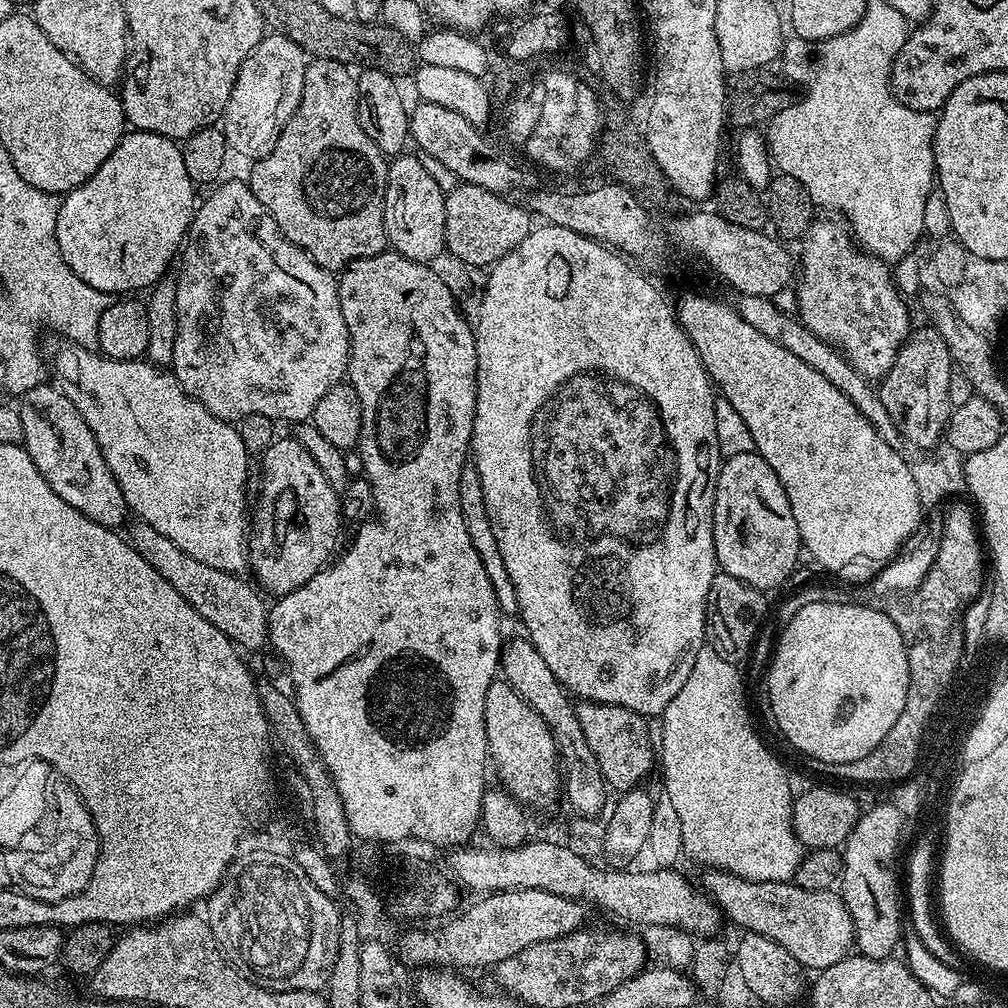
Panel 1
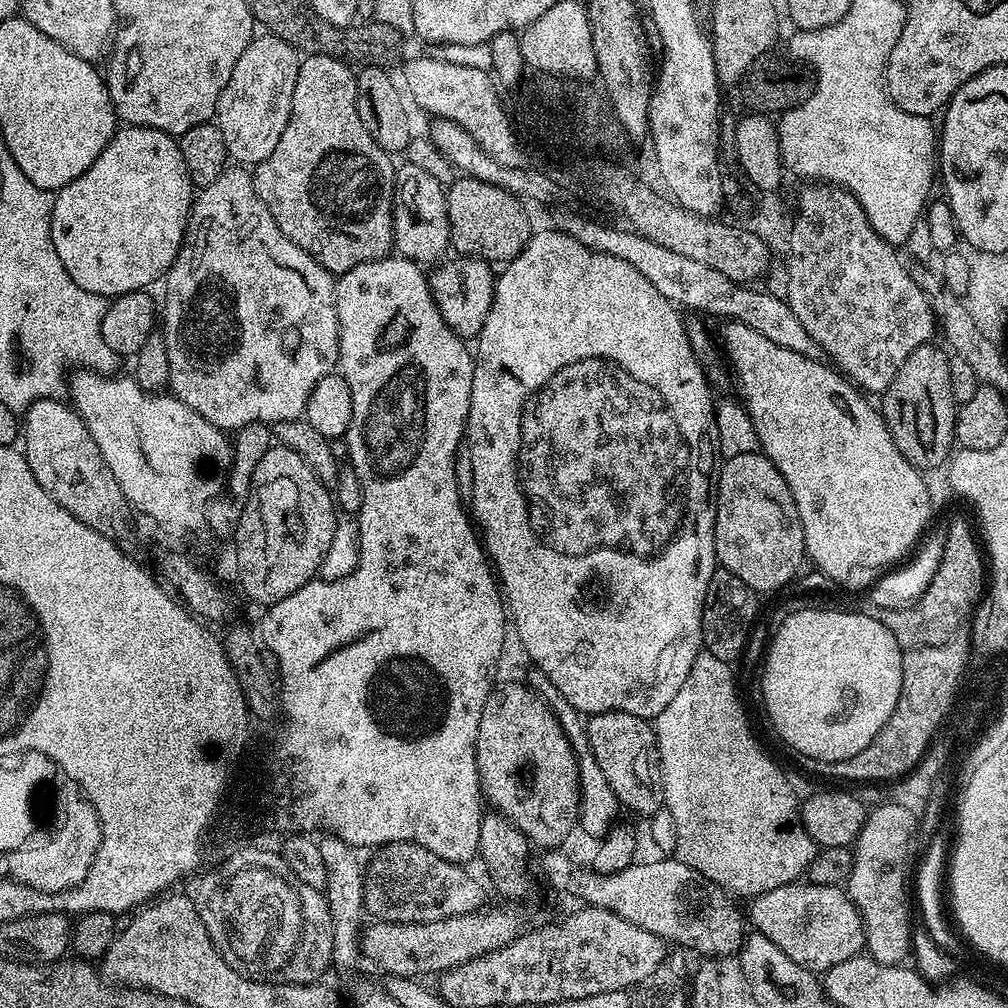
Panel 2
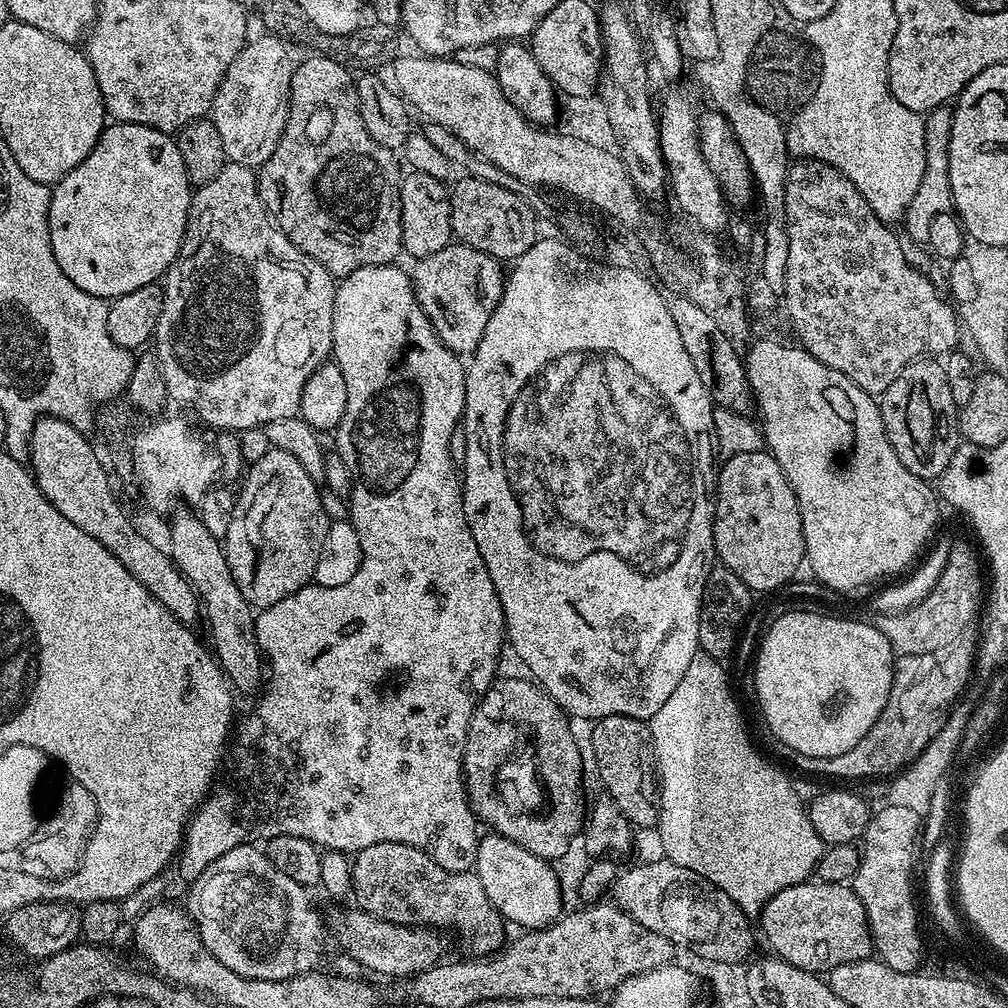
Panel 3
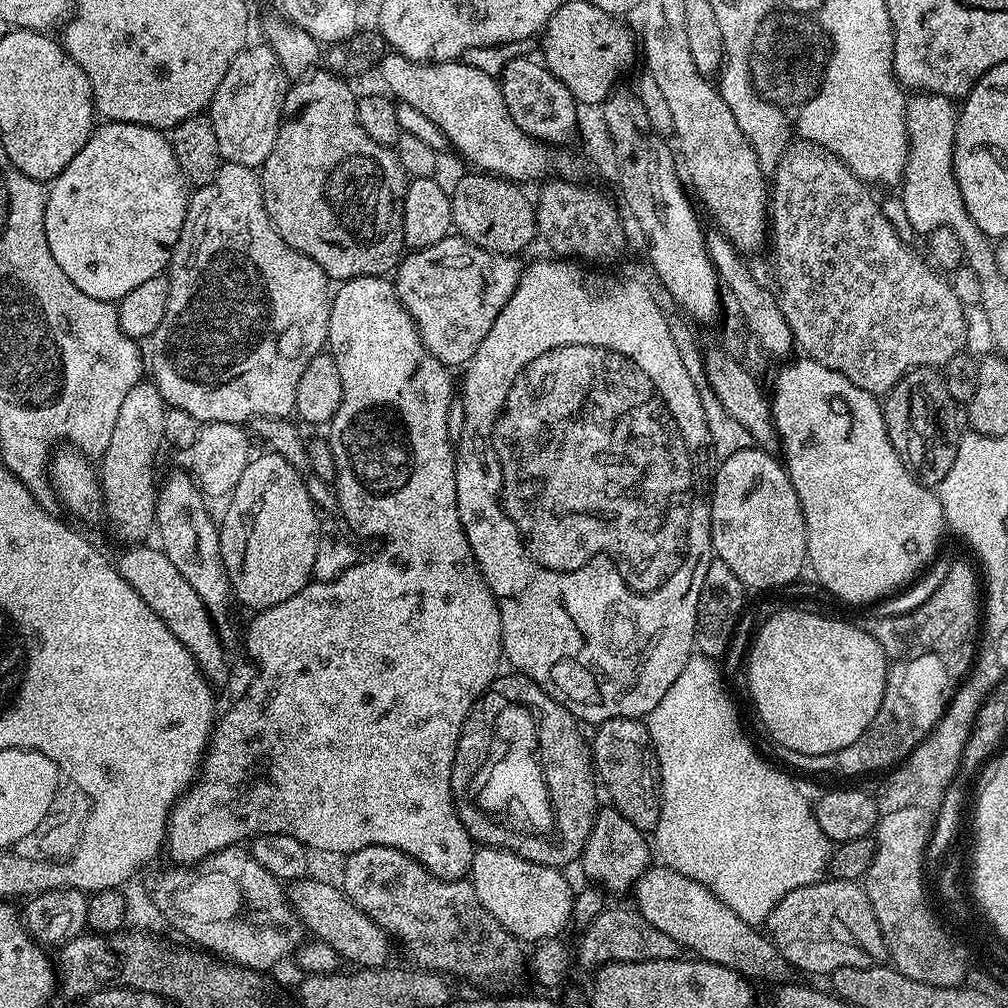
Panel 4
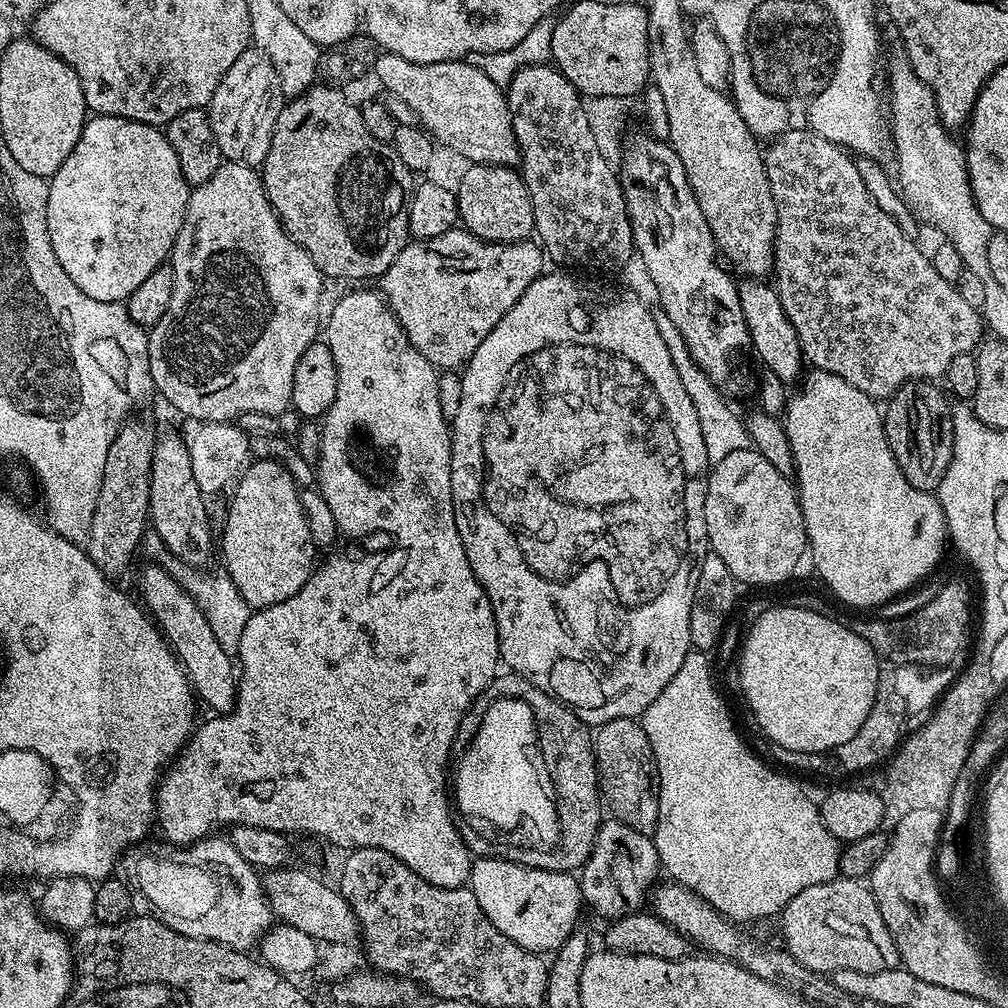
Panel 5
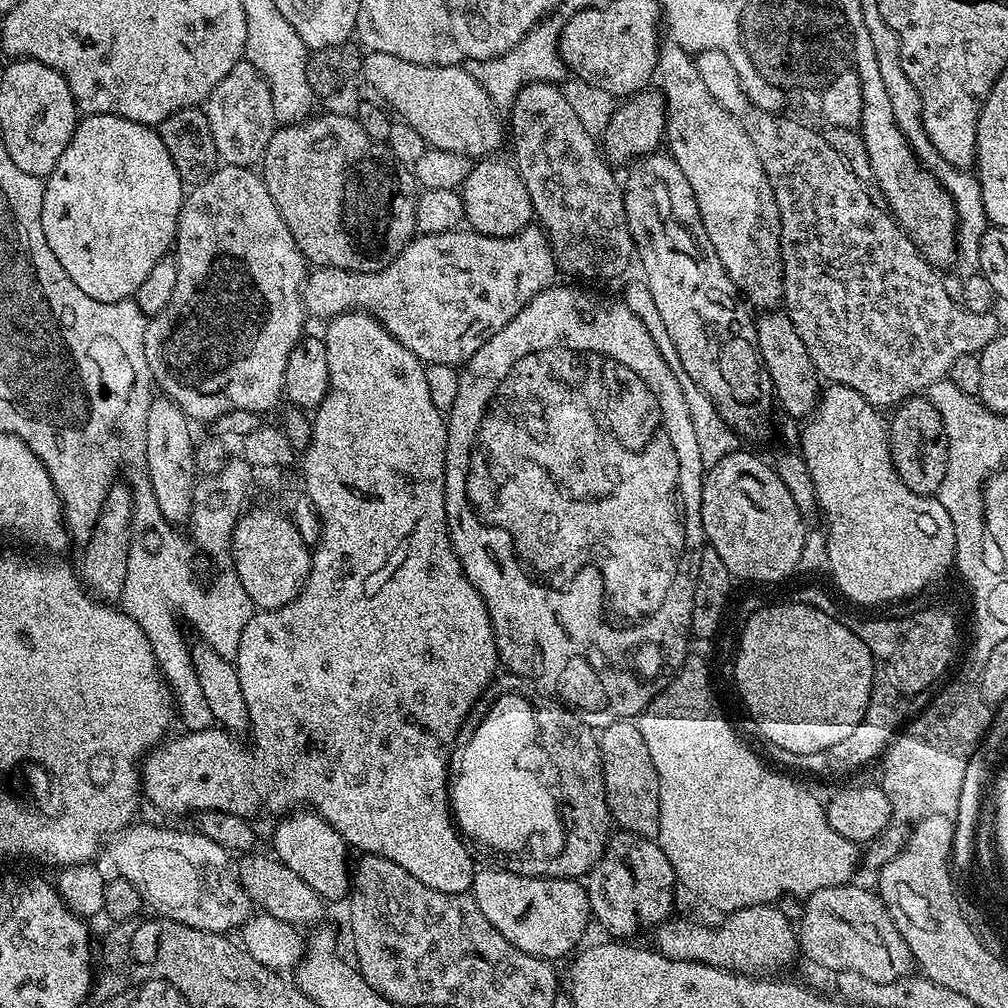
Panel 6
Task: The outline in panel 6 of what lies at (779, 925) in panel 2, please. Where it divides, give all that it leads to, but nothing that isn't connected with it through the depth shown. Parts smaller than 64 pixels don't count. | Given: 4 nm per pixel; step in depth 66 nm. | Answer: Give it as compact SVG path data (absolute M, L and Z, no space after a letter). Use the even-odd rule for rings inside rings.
M856 882L842 886L830 886L826 890L818 890L803 901L804 913L798 920L798 939L800 952L808 960L813 960L820 968L829 968L832 974L837 972L853 972L862 974L862 978L870 978L870 982L894 982L898 978L913 975L914 961L910 954L910 946L906 946L906 938L898 934L898 926L894 926L894 918L880 901L879 895L868 888L859 888Z

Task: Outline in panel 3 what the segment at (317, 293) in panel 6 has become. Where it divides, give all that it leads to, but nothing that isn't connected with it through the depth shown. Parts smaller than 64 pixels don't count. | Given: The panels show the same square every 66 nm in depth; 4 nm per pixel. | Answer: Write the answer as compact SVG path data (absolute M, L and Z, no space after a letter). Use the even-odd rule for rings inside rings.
M453 242L434 254L419 257L413 264L412 289L440 341L457 354L475 352L482 334L486 334L490 314L504 297L506 272L500 269L501 261L482 254L482 250Z

